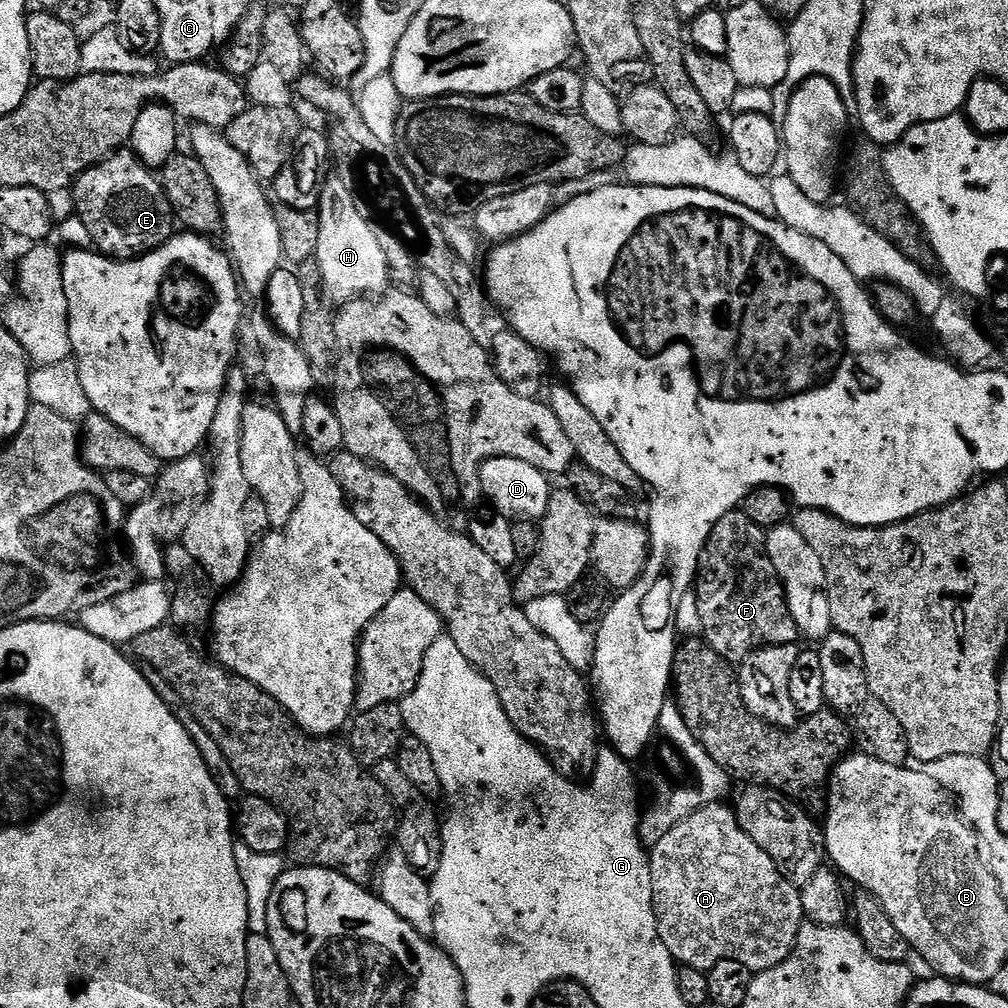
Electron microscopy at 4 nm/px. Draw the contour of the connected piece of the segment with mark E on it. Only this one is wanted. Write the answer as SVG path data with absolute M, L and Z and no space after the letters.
M125 146L94 167L87 168L70 191L76 203L76 216L84 223L84 228L92 239L91 247L100 255L109 256L111 260L136 260L139 256L160 248L174 235L172 207L166 198L164 187L160 185L157 173L147 168L131 147Z

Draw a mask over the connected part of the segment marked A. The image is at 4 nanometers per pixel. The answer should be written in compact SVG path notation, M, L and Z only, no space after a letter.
M708 803L650 848L656 929L677 965L708 973L718 962L742 962L753 974L778 966L796 949L796 935L806 923L800 888L780 873L778 866L742 830L727 803Z

